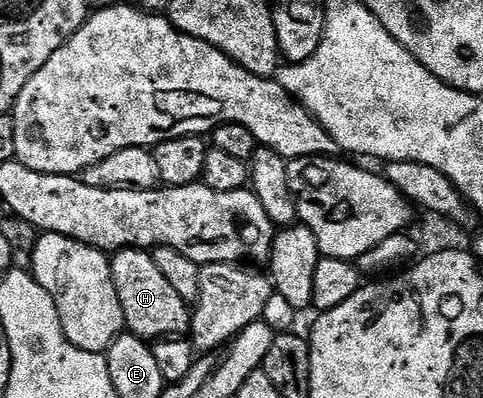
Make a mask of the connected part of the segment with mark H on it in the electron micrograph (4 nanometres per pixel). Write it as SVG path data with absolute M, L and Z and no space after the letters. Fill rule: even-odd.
M119 249L112 254L109 266L111 267L111 279L115 283L115 295L119 295L119 307L123 307L123 319L125 320L125 328L128 332L142 337L143 340L150 343L156 343L162 339L171 337L185 337L191 329L191 305L190 302L183 299L183 295L179 295L179 291L175 291L175 287L171 287L171 283L163 276L163 271L159 271L159 266L155 264L152 252L144 249Z

